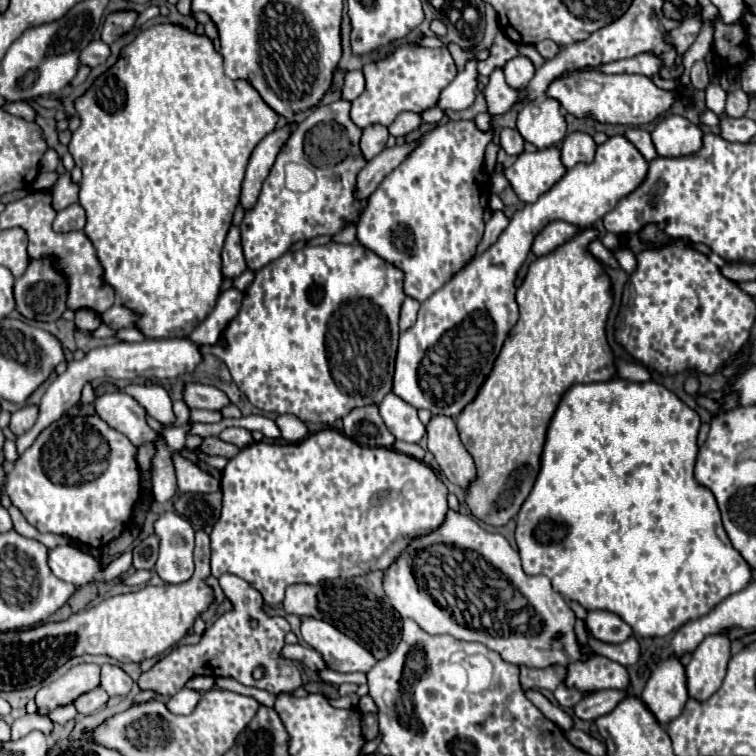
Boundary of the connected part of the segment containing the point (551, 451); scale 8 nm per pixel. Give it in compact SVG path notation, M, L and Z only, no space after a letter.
M612 378L608 382L590 382L574 384L558 404L558 410L548 426L546 444L542 452L542 468L536 478L536 484L522 504L516 516L516 542L526 574L548 576L554 590L562 596L580 602L586 610L608 610L624 618L634 634L642 638L668 636L690 620L696 620L708 614L716 604L720 604L730 594L744 590L752 582L752 568L732 546L720 518L720 510L714 494L696 482L694 464L698 456L698 430L700 416L696 410L686 406L674 392L656 382L630 382L624 378Z

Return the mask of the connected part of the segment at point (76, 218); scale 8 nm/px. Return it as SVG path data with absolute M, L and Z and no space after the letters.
M72 204L64 210L58 212L56 220L54 220L54 230L56 232L70 232L70 230L82 230L86 222L86 214L84 208L80 204Z

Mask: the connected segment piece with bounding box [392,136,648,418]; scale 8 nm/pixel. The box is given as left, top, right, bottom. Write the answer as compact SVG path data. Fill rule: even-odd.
M612 136L604 144L598 146L592 162L576 164L560 178L560 182L556 182L556 186L552 186L552 190L544 192L534 204L526 204L522 210L518 210L512 216L508 228L500 234L500 238L488 250L476 256L446 286L442 286L438 292L434 292L428 300L420 304L416 324L400 334L392 392L400 396L404 402L412 404L414 408L430 410L434 416L456 418L458 414L462 414L464 406L468 406L468 402L476 398L480 386L492 372L494 360L498 358L504 340L508 338L512 326L518 322L520 312L516 304L514 280L530 252L530 246L536 234L554 220L564 220L580 228L592 226L606 212L610 212L620 198L636 190L640 182L644 180L646 172L648 172L648 162L644 160L644 156L624 136Z

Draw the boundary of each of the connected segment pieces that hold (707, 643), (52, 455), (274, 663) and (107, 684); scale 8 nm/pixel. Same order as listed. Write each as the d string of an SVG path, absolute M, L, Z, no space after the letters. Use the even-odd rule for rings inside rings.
M726 634L706 636L704 642L692 654L686 666L686 688L688 696L704 702L722 684L726 676L726 666L730 660L730 640Z
M62 416L46 430L40 432L36 442L18 458L8 472L6 494L12 504L24 514L24 518L40 532L62 534L82 544L104 548L108 542L118 538L130 524L134 504L140 496L140 470L136 462L138 448L132 442L112 430L98 416Z
M224 574L220 578L220 586L228 600L234 604L232 612L226 612L220 616L204 634L202 640L194 646L180 646L172 650L168 656L164 656L152 670L144 672L140 676L140 688L142 690L156 690L162 696L172 696L176 694L190 678L194 676L232 676L244 686L254 686L268 690L272 694L280 692L290 692L298 686L302 686L300 672L292 660L284 660L280 656L280 650L284 646L284 636L290 632L290 624L284 618L270 618L262 610L262 594L252 588L246 580L234 576L234 574ZM250 620L258 622L258 628L250 628ZM254 668L262 668L264 676L260 680L254 680L252 672Z
M104 664L102 666L102 682L100 686L110 694L110 696L126 696L130 692L130 686L132 686L132 678L120 668L120 666L114 666L114 664Z

